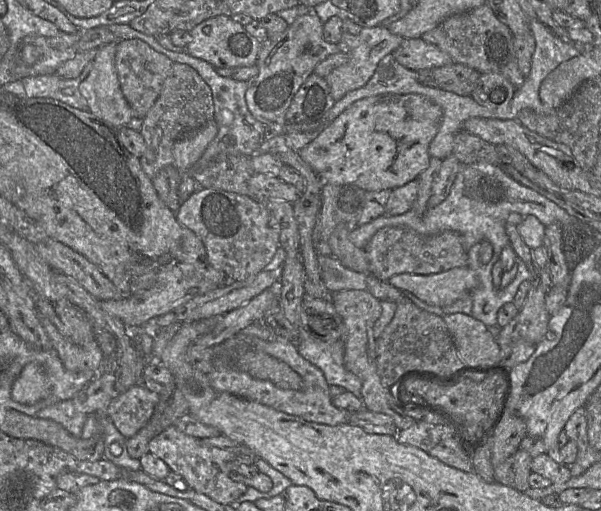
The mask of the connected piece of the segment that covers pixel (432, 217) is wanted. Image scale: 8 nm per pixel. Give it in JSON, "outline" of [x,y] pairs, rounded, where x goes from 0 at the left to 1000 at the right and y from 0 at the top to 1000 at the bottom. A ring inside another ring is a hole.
{"outline":[[[790,317],[765,321],[742,389],[722,407],[710,409],[702,423],[692,421],[684,409],[667,421],[634,421],[614,436],[586,444],[581,470],[592,483],[606,487],[622,458],[642,442],[674,444],[702,460],[755,452],[765,460],[769,479],[777,493],[790,476],[812,470],[820,483],[815,515],[825,515],[832,507],[837,485],[849,477],[840,438],[845,421],[852,415],[864,417],[870,425],[887,421],[905,442],[928,436],[938,450],[952,440],[973,440],[910,386],[857,354],[832,325]]]}

